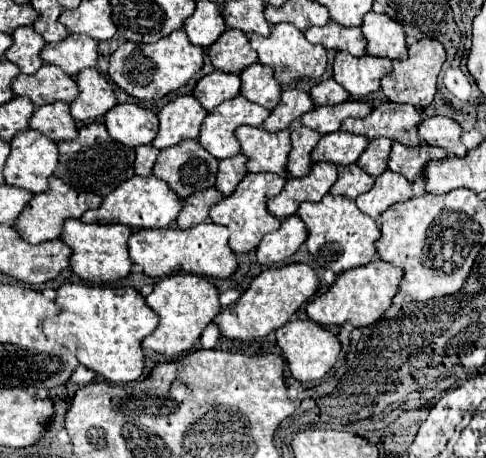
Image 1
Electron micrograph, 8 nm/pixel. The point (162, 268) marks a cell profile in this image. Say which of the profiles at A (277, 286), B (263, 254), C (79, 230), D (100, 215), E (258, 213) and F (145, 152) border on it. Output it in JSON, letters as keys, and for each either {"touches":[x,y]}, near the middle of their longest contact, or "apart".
{"A":"apart","B":"apart","C":{"touches":[127,247]},"D":{"touches":[150,227]},"E":{"touches":[227,235]},"F":"apart"}

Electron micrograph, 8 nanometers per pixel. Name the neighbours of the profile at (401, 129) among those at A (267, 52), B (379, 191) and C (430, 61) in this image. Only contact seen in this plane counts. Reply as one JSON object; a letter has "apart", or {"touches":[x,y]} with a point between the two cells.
{"A":"apart","B":"apart","C":{"touches":[404,103]}}

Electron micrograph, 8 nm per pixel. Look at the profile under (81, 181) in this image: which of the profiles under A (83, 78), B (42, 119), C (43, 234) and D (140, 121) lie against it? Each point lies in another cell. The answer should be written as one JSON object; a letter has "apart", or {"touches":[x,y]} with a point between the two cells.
{"A":{"touches":[94,120]},"B":{"touches":[70,139]},"C":{"touches":[76,189]},"D":{"touches":[114,138]}}

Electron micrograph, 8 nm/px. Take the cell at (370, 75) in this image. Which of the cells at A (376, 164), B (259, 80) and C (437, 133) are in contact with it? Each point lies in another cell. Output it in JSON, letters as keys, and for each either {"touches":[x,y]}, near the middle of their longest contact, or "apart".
{"A":"apart","B":"apart","C":"apart"}

